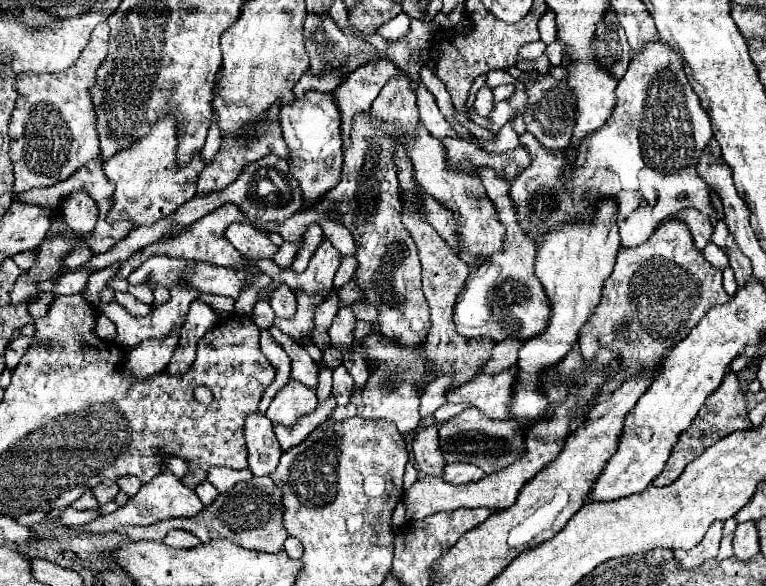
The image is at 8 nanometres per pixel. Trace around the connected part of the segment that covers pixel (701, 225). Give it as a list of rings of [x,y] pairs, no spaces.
[[[681,209],[681,213],[675,213],[673,217],[687,221],[689,231],[693,233],[693,239],[695,239],[697,249],[703,249],[707,243],[711,243],[713,225],[711,225],[709,217],[705,217],[703,213],[697,213],[695,209]]]

